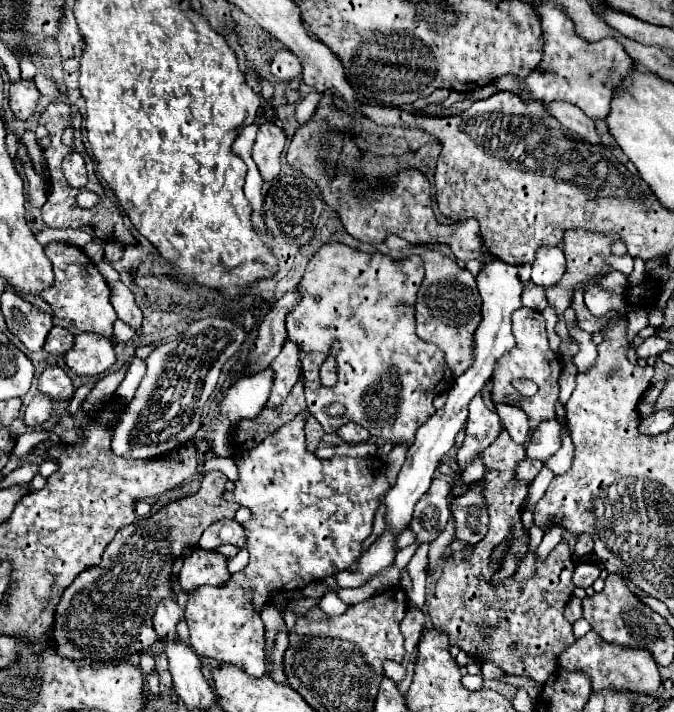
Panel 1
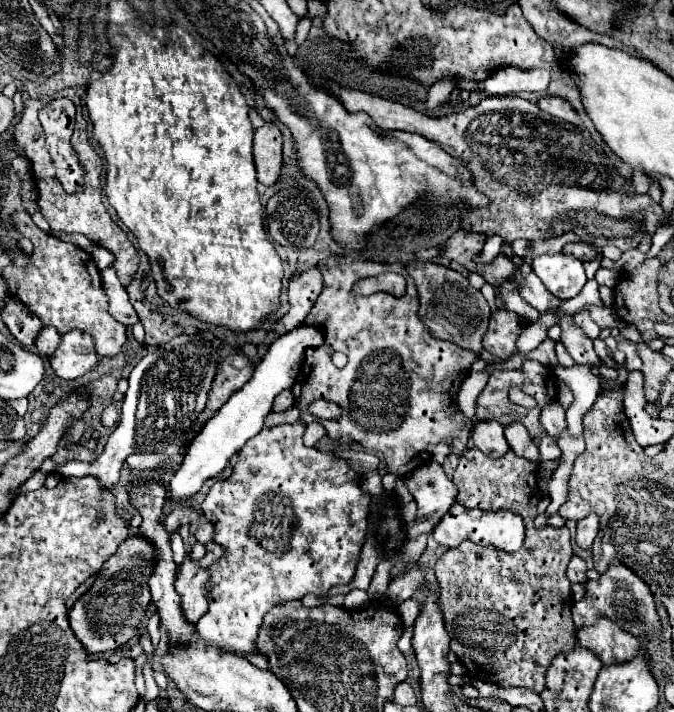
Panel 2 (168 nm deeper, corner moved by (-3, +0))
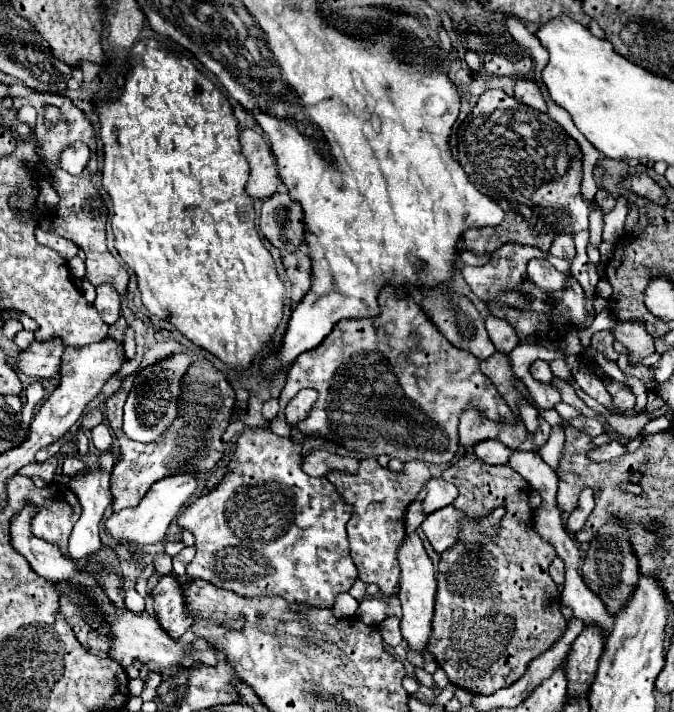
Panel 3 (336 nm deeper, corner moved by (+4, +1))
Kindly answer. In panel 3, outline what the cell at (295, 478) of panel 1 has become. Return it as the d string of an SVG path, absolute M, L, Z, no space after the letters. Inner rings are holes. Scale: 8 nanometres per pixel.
M246 427L240 437L236 439L236 451L230 459L230 465L228 465L228 473L222 477L222 481L214 487L214 491L208 491L206 495L202 495L198 501L194 501L192 505L188 505L180 519L178 519L178 525L182 529L188 529L194 537L196 537L196 557L192 559L192 563L186 567L186 577L190 581L194 579L204 579L216 587L222 587L222 589L230 589L238 595L246 595L246 597L254 597L254 595L280 595L282 599L286 599L288 603L308 603L312 607L324 607L324 609L330 609L334 605L334 599L336 595L340 593L346 593L350 591L350 587L354 585L356 577L358 577L358 571L356 571L356 565L352 561L352 555L350 555L350 545L348 545L348 533L346 533L346 523L352 515L352 505L348 505L338 489L326 479L326 477L310 477L308 473L304 473L302 469L302 453L296 449L296 443L288 437L278 437L274 435L270 429L266 427Z

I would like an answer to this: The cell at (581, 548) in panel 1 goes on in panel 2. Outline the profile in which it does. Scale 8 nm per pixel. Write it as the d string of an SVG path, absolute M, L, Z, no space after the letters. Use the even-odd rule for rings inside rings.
M589 514L587 518L577 522L577 544L581 548L591 548L595 536L597 536L597 516Z

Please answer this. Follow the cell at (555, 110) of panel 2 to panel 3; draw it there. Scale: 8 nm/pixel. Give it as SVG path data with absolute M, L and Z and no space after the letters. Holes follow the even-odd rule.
M522 79L522 81L516 83L514 97L516 97L516 101L520 101L520 103L536 109L536 111L544 111L546 113L546 109L548 109L540 87L534 81L530 81L530 79Z

